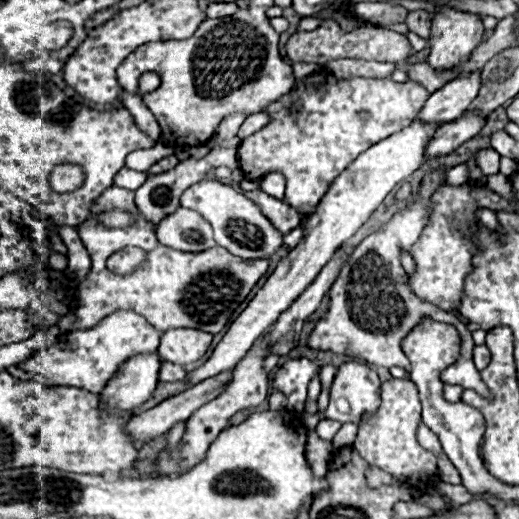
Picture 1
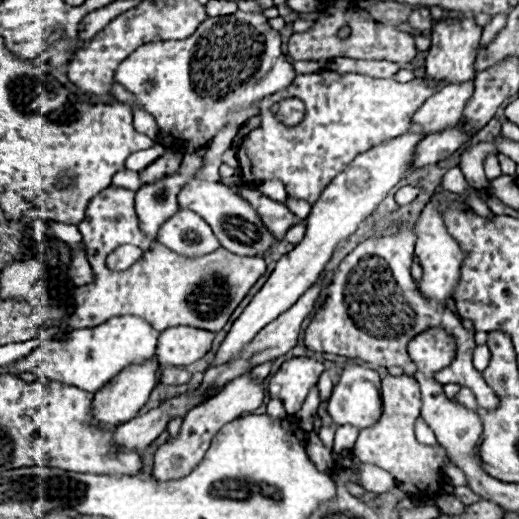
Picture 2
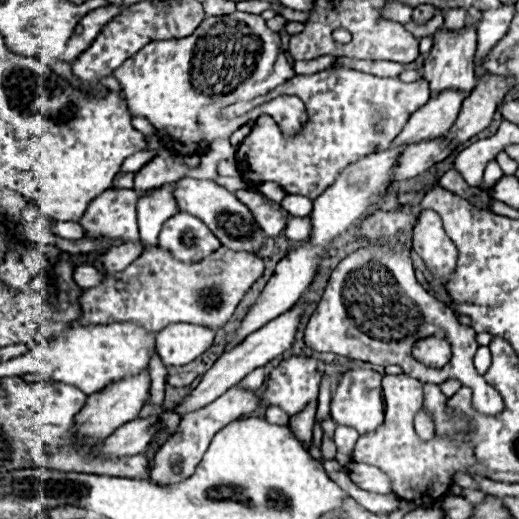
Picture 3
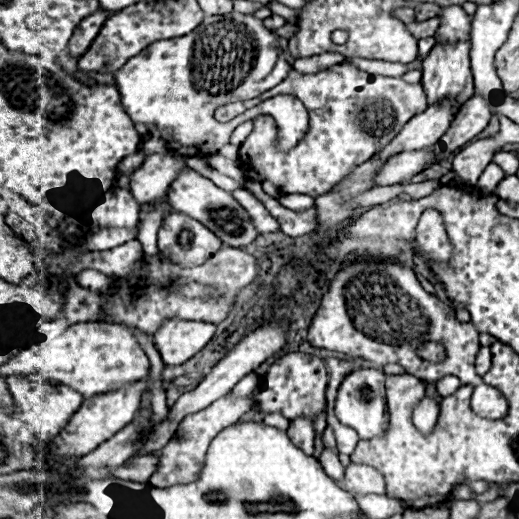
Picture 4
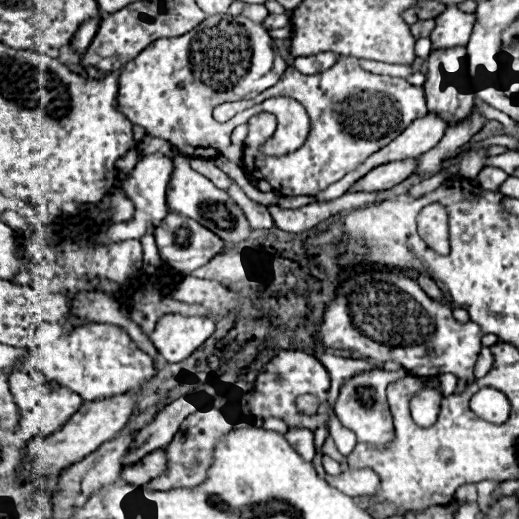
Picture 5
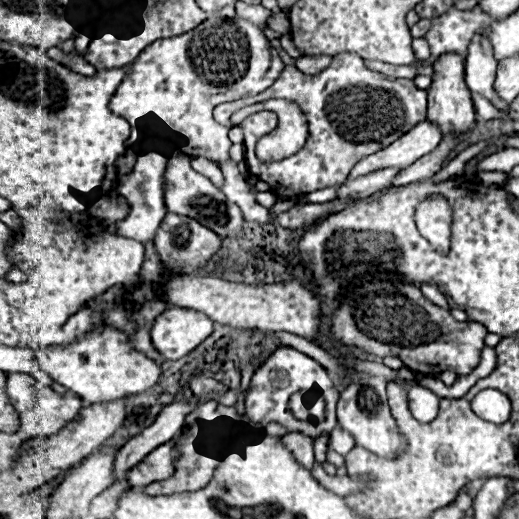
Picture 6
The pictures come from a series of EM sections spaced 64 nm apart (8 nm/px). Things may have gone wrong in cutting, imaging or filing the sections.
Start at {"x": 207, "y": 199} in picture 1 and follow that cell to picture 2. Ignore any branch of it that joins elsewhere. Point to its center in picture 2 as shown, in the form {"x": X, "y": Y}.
{"x": 238, "y": 229}

